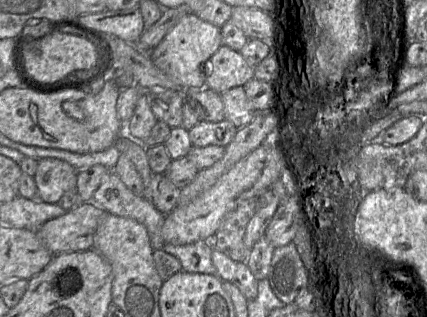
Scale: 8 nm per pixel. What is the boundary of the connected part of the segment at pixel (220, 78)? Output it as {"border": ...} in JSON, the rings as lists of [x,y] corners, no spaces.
{"border":[[[225,45],[217,50],[217,52],[208,61],[206,70],[205,87],[222,94],[232,88],[244,86],[248,81],[254,78],[254,67],[250,66],[240,52],[235,51]]]}

